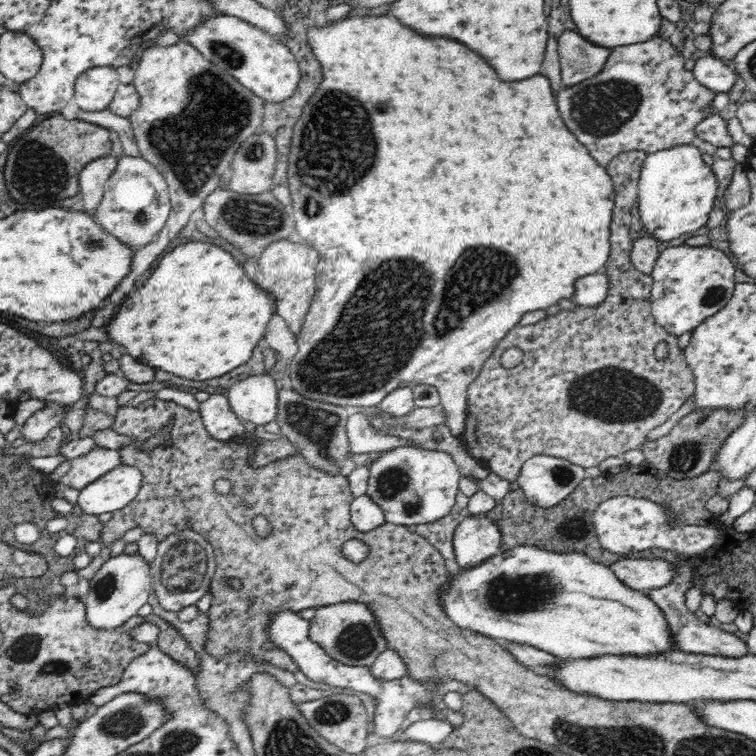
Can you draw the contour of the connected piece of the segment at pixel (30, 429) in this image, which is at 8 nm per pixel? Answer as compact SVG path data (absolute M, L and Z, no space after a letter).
M50 403L25 421L20 429L20 438L30 446L40 446L48 440L50 432L60 424L64 416L61 406Z

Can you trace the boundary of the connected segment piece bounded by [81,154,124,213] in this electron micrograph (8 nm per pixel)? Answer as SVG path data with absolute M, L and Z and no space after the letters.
M102 156L86 166L81 175L82 211L91 213L103 200L106 186L117 172L124 156Z

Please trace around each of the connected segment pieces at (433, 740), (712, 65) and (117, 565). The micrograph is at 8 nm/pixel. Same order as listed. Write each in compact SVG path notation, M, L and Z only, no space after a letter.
M445 718L422 720L410 724L402 730L401 742L417 742L432 746L442 744L452 736L455 727Z
M712 55L699 58L692 73L704 88L715 94L727 93L738 77L729 62L722 62L719 57Z
M140 548L136 552L122 552L111 556L102 564L100 569L90 580L90 592L85 596L86 609L88 609L88 620L96 627L110 628L118 626L138 614L138 610L148 604L148 598L155 592L152 585L151 562L142 555Z

